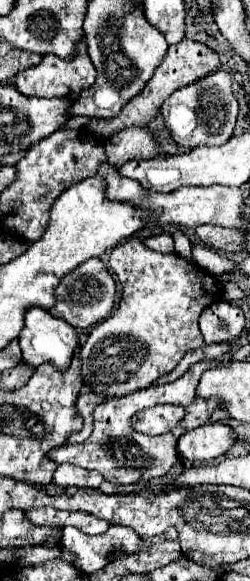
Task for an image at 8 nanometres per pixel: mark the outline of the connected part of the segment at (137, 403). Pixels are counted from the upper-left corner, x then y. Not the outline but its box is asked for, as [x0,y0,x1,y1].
[48,359,234,485]

